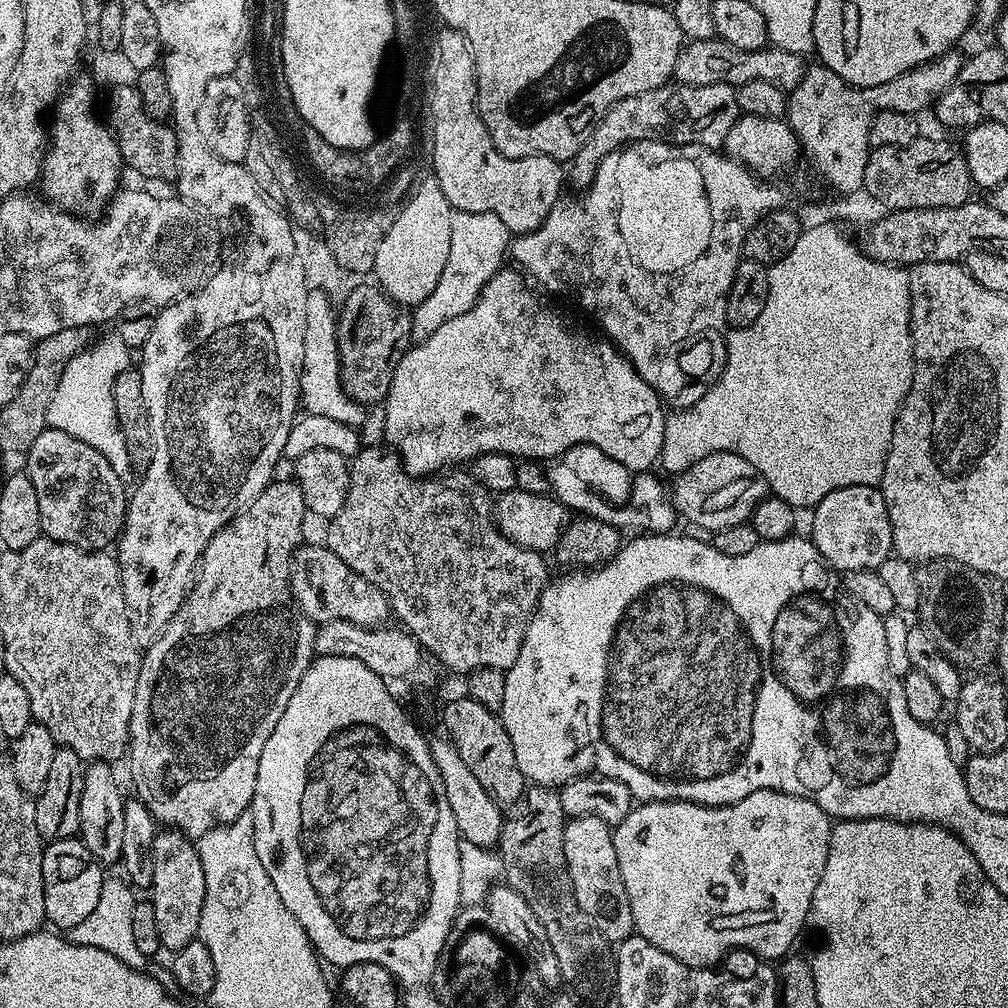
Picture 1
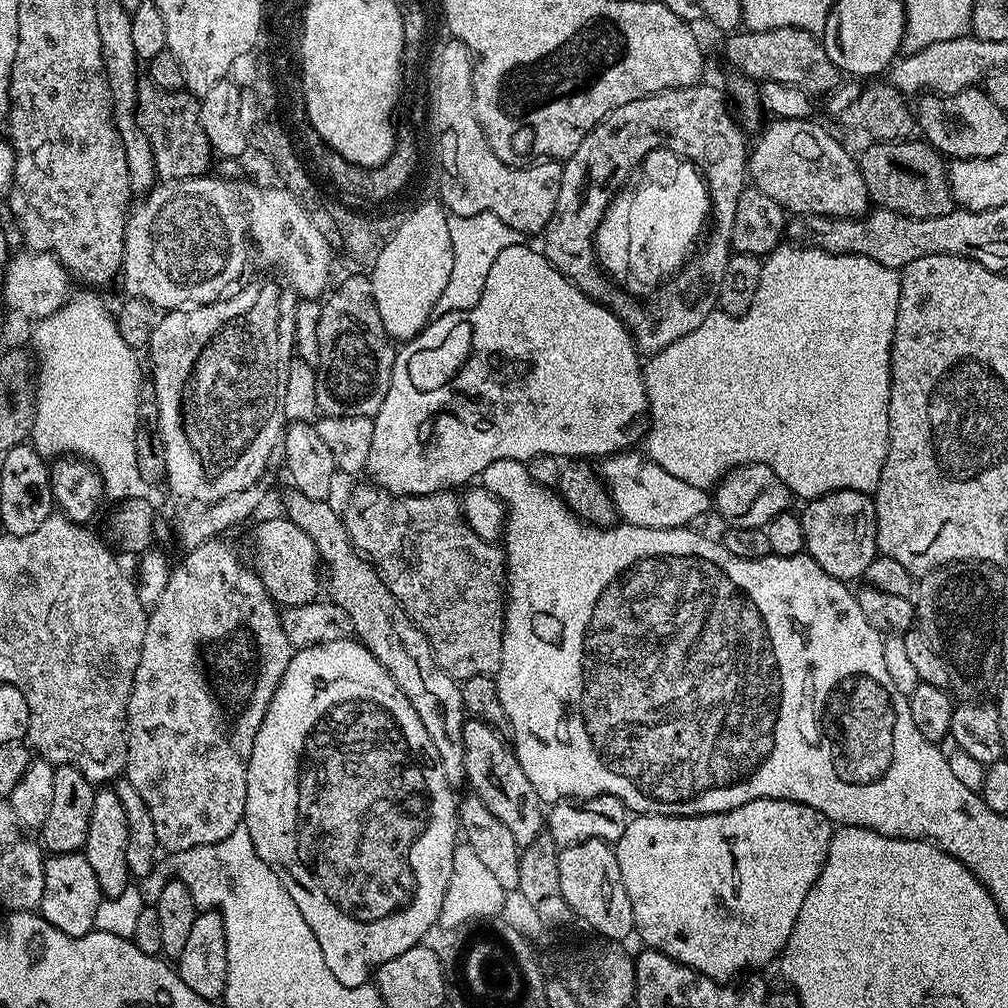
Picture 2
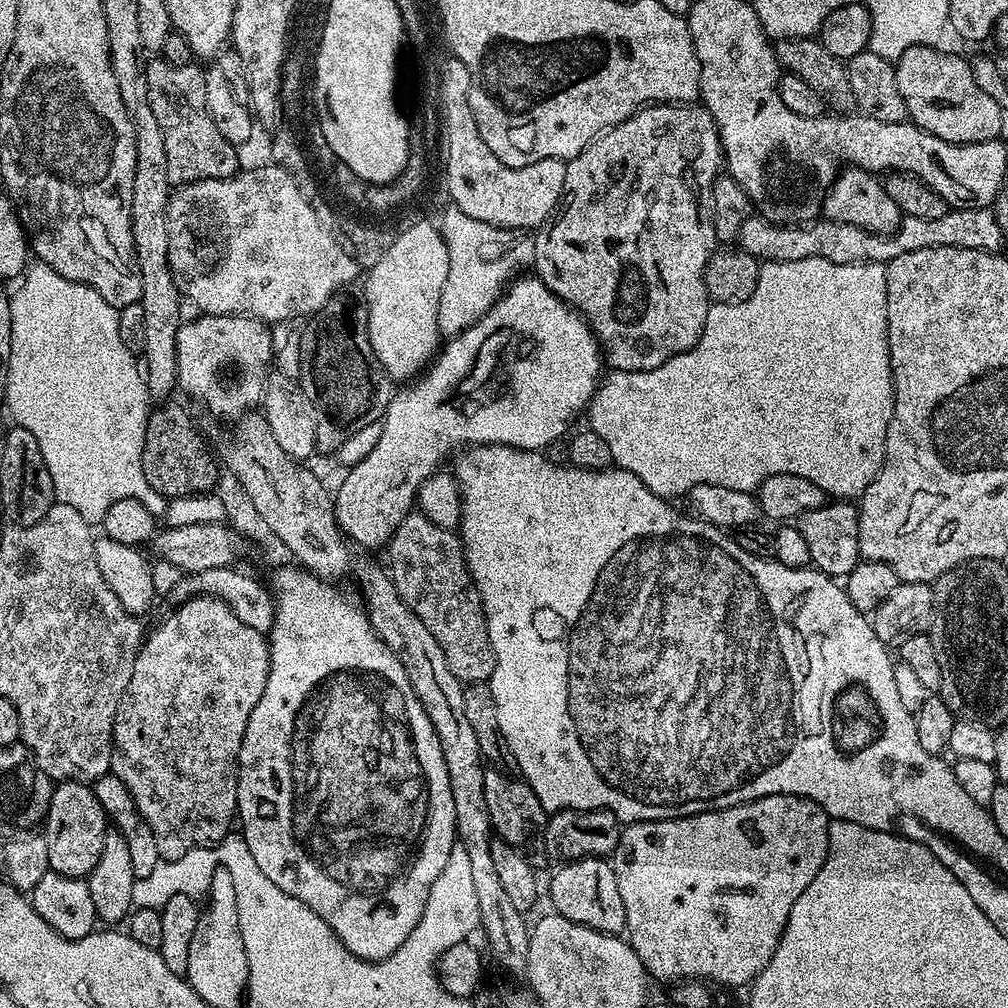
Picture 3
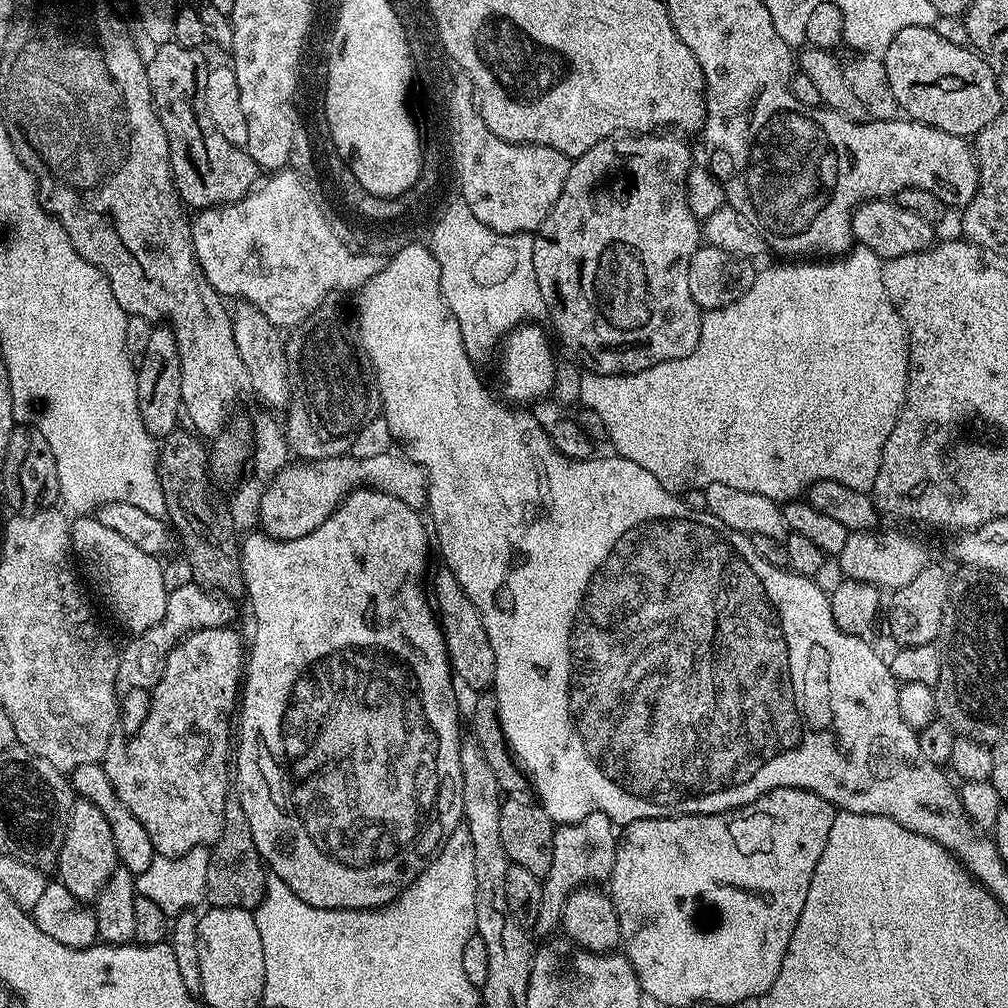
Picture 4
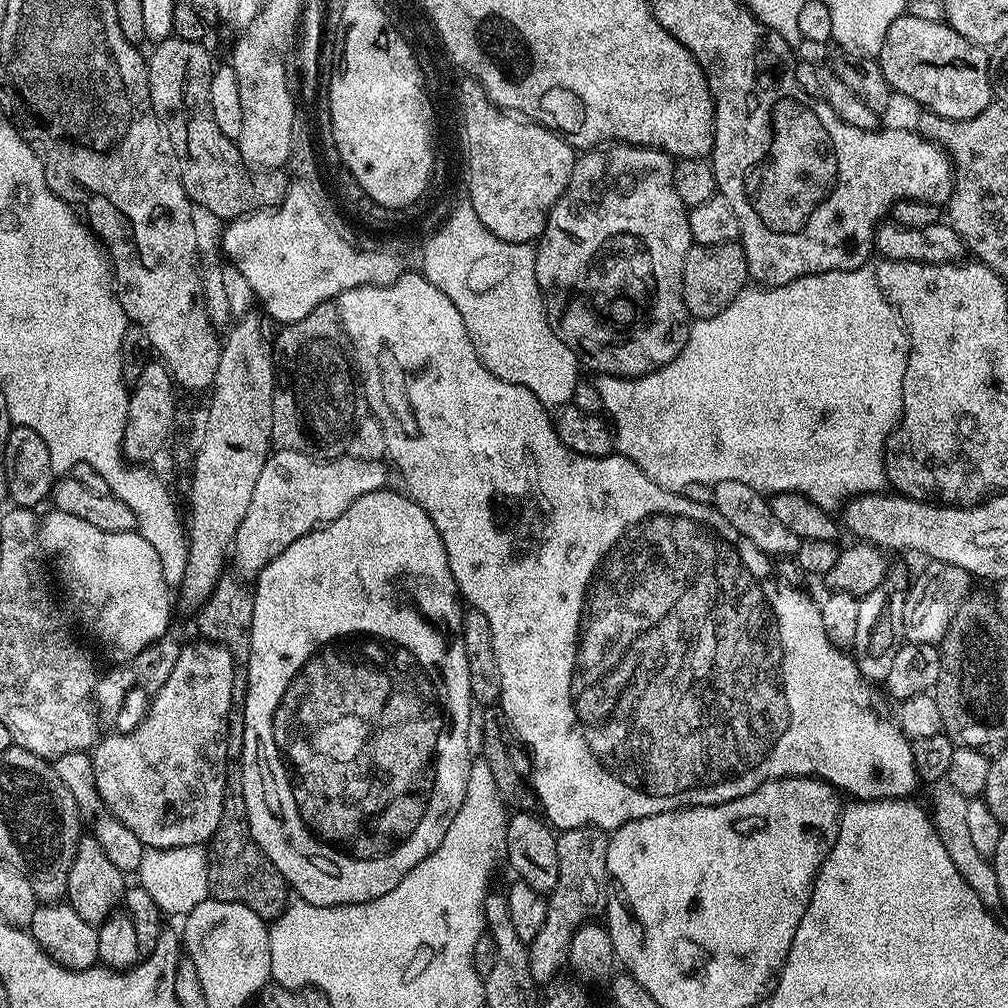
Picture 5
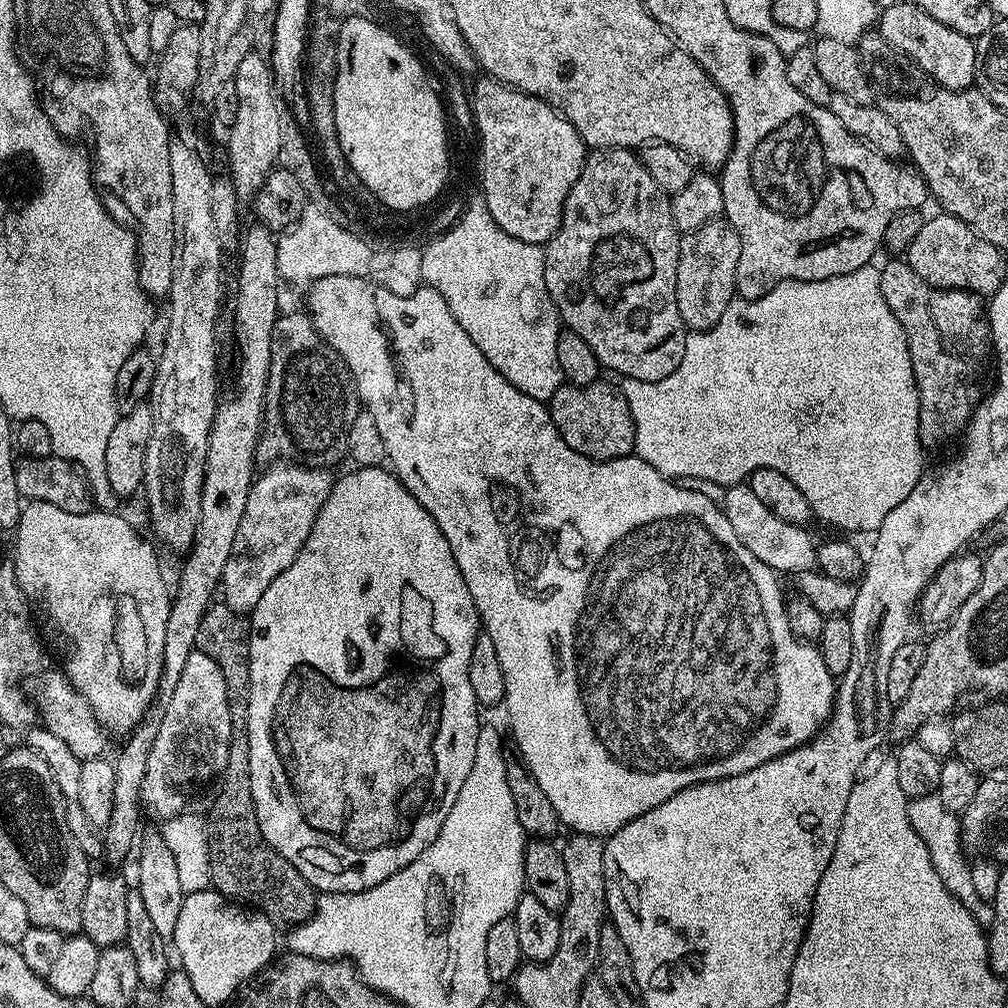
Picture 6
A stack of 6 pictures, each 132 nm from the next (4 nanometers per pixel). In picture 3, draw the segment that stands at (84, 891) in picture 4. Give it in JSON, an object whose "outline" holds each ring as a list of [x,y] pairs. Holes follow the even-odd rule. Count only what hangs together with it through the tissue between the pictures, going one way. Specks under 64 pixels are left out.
{"outline":[[[65,780],[52,789],[46,817],[46,850],[51,871],[70,878],[86,878],[102,858],[102,842],[110,830],[110,821],[98,802],[95,787],[78,780]]]}

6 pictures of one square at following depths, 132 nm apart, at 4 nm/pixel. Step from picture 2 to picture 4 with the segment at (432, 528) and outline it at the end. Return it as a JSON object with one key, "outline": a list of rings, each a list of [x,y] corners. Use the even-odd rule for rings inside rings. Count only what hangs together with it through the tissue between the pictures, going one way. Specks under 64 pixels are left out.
{"outline":[[[440,566],[440,569],[434,572],[430,576],[430,599],[438,609],[440,632],[444,636],[448,662],[452,665],[455,679],[459,683],[461,680],[468,688],[491,689],[496,678],[496,663],[486,626],[482,626],[482,614],[476,609],[474,602],[466,598],[466,590],[458,586],[458,578],[454,578],[448,567]]]}

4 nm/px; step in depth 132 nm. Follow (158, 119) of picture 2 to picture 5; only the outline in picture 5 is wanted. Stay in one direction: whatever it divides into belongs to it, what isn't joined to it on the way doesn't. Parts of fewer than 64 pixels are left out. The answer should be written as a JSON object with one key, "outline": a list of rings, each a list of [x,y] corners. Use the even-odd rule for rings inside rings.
{"outline":[[[169,38],[159,41],[147,57],[150,102],[160,125],[168,132],[170,146],[178,158],[182,186],[197,209],[205,208],[223,222],[237,220],[251,212],[271,210],[284,200],[290,183],[279,168],[253,170],[242,158],[237,141],[226,138],[214,122],[210,86],[214,63],[199,40]]]}

